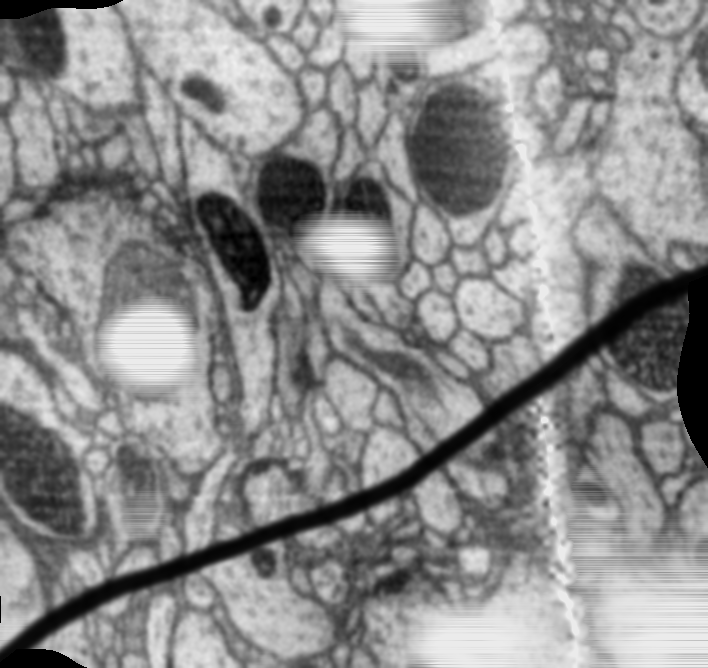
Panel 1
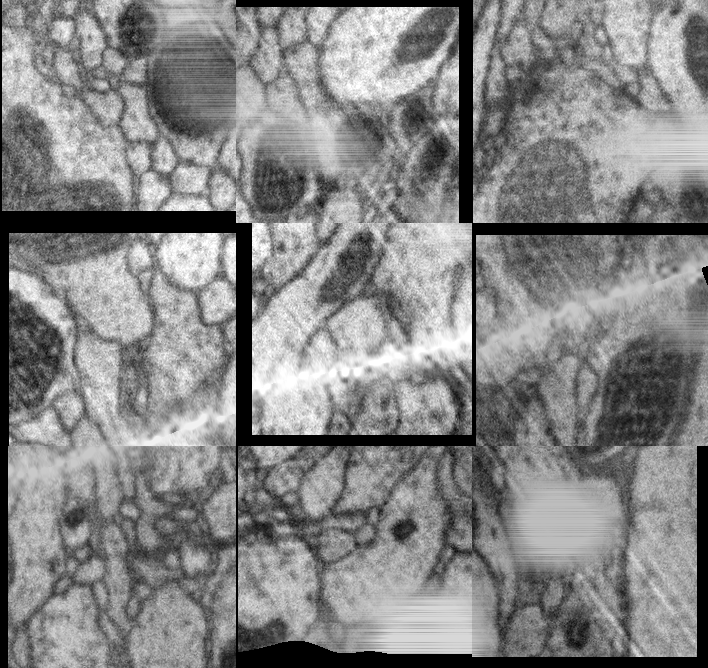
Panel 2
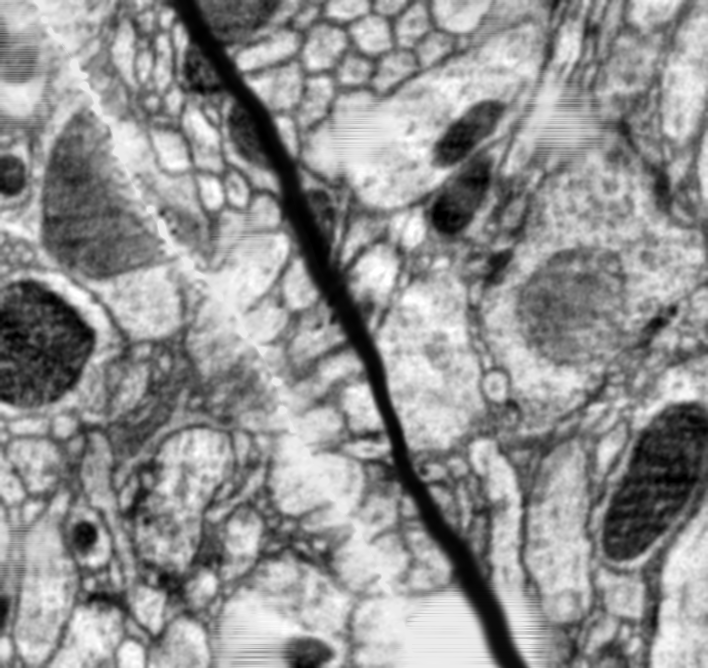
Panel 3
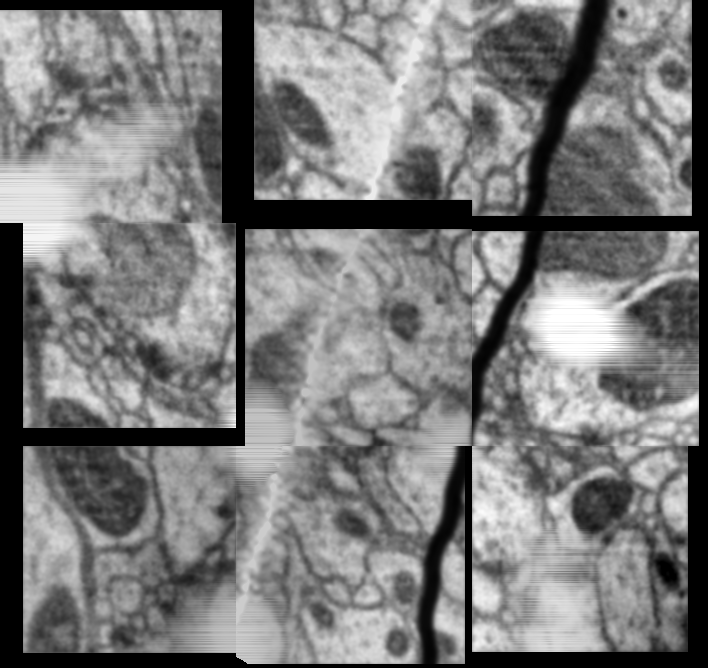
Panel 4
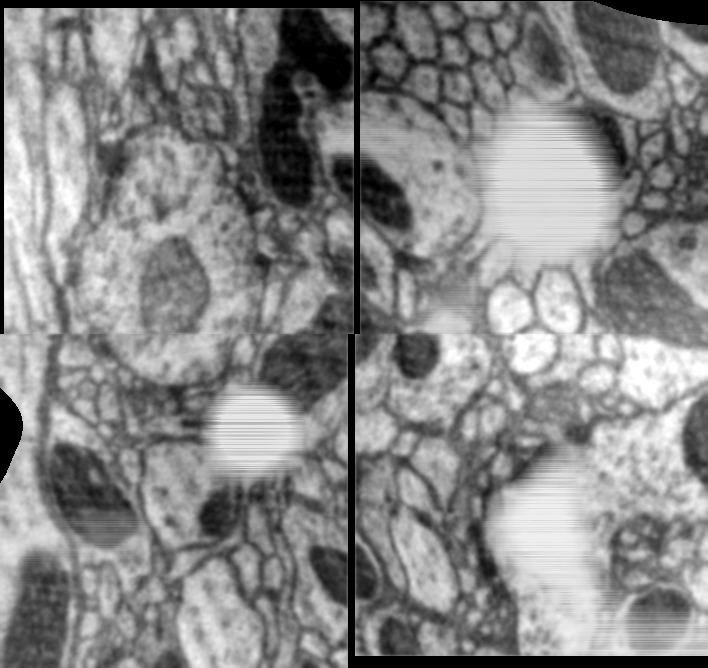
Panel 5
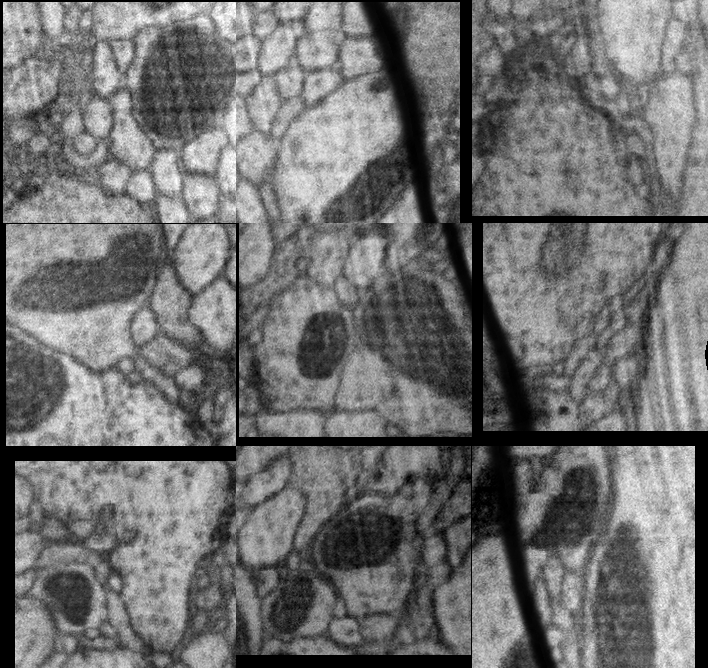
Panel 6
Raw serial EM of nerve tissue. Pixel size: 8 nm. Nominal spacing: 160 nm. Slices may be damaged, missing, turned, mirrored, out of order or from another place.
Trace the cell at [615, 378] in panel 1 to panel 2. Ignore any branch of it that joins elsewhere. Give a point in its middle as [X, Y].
[45, 429]

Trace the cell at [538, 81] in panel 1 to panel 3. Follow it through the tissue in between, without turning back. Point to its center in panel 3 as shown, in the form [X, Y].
[162, 74]

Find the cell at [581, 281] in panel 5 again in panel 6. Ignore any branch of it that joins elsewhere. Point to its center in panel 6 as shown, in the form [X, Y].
[172, 215]

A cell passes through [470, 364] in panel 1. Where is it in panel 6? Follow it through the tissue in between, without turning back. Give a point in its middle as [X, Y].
[215, 310]

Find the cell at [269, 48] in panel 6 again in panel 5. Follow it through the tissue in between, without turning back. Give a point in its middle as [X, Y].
[492, 91]

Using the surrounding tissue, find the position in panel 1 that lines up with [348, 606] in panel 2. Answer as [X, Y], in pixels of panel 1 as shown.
[326, 654]

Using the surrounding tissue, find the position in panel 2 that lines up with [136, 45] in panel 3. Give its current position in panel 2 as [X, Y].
[50, 18]

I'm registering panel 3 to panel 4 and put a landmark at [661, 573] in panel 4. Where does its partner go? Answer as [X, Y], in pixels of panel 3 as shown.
[6, 604]

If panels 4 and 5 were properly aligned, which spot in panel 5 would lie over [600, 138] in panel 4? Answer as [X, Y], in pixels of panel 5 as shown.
[696, 238]

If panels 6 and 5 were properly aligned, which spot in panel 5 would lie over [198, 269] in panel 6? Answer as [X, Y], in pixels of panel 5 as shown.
[565, 307]

